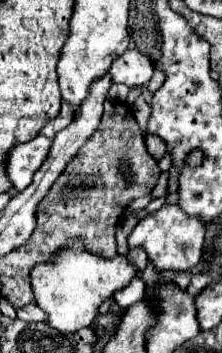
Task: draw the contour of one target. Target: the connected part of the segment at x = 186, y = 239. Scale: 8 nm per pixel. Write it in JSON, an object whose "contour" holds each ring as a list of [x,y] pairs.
{"contour":[[[164,205],[160,211],[146,215],[130,233],[128,247],[142,247],[158,271],[188,271],[200,263],[202,247],[204,247],[206,227],[196,217],[184,215],[178,205]]]}

